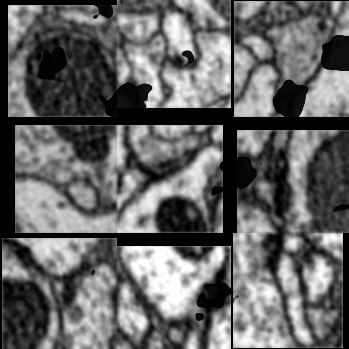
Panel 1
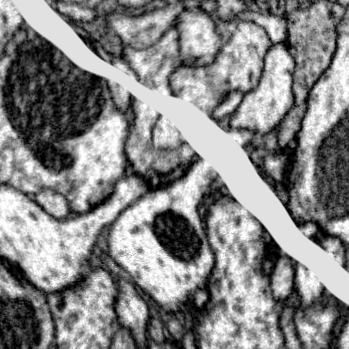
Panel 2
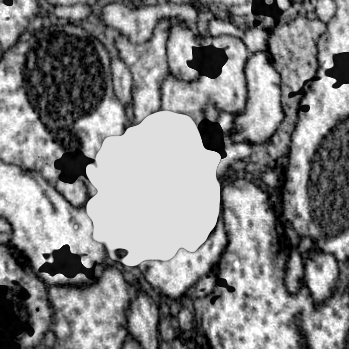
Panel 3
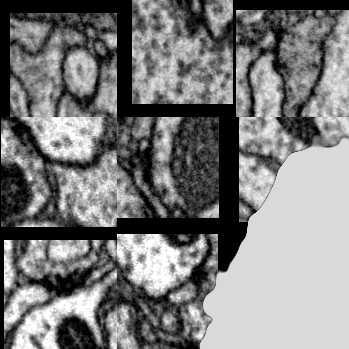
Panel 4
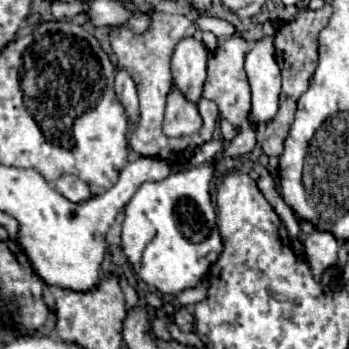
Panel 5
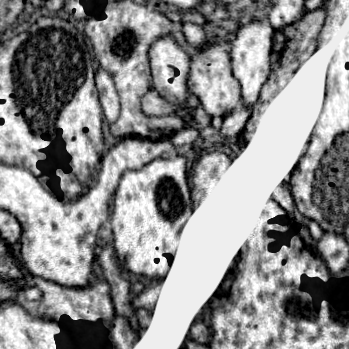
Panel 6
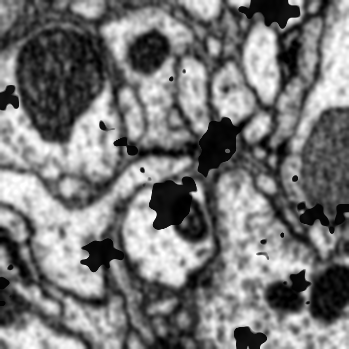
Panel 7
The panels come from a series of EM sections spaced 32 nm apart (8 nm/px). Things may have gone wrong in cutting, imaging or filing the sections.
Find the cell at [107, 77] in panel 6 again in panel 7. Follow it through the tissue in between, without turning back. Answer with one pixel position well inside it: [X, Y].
[127, 98]

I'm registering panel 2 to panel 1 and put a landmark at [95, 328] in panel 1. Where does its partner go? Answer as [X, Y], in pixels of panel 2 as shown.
[91, 327]

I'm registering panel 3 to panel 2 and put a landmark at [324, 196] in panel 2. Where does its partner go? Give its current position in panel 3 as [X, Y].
[317, 212]

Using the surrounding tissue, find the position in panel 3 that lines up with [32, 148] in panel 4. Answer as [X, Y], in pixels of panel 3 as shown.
[30, 275]

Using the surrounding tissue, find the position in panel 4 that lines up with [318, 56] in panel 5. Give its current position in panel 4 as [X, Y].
[321, 65]

